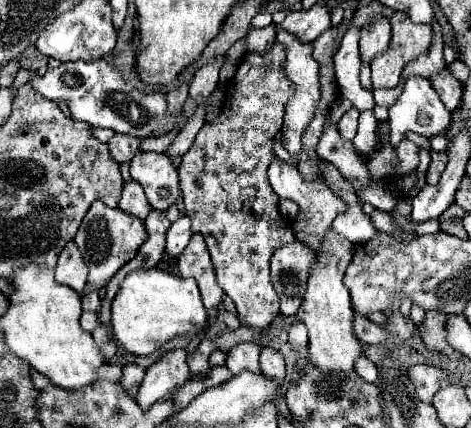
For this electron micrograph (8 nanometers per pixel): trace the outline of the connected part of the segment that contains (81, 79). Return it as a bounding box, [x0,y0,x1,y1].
[28,61,182,137]

